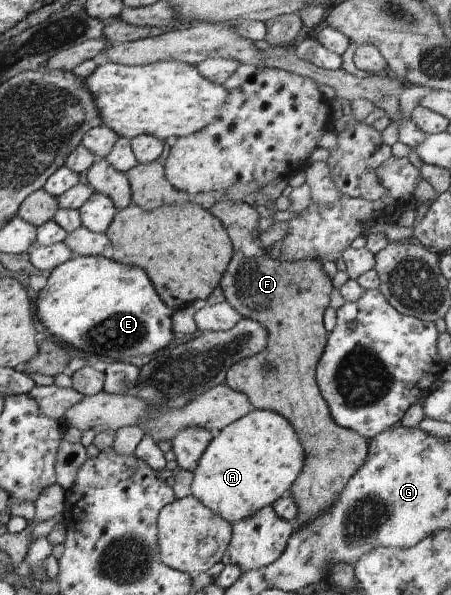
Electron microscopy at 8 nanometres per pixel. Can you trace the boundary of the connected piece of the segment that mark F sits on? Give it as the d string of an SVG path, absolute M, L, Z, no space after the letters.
M245 200L220 201L210 206L209 211L211 212L211 215L215 216L220 221L220 224L224 227L232 247L232 256L230 262L228 262L226 265L226 268L224 269L218 284L219 287L223 290L223 297L226 301L228 301L228 304L230 304L230 306L236 310L236 312L241 314L241 318L259 322L266 329L268 336L266 346L258 354L239 360L235 365L232 365L226 371L224 381L226 381L226 386L230 387L232 390L244 394L254 409L268 409L281 414L281 416L289 422L290 426L297 434L297 437L300 439L305 454L303 467L300 469L300 472L297 474L297 477L294 479L294 482L291 484L288 492L297 506L297 516L294 518L293 525L297 528L300 528L304 523L311 521L314 517L317 517L320 513L323 513L323 510L327 509L328 505L331 505L331 502L339 495L339 492L343 490L344 485L346 482L348 482L348 479L356 472L356 470L359 469L359 466L363 464L364 457L366 456L368 450L367 439L362 438L360 434L354 432L353 430L338 426L332 420L326 401L321 397L318 387L316 386L315 366L318 362L319 356L322 354L328 333L326 332L323 325L323 312L328 308L328 294L330 294L330 291L333 289L332 281L331 278L328 278L328 276L322 270L322 261L314 259L300 259L299 261L288 262L284 260L278 260L278 258L272 259L268 257L264 250L258 247L258 226L256 226L256 224L258 224L258 216L256 216L256 212L250 208L250 205L248 205Z

